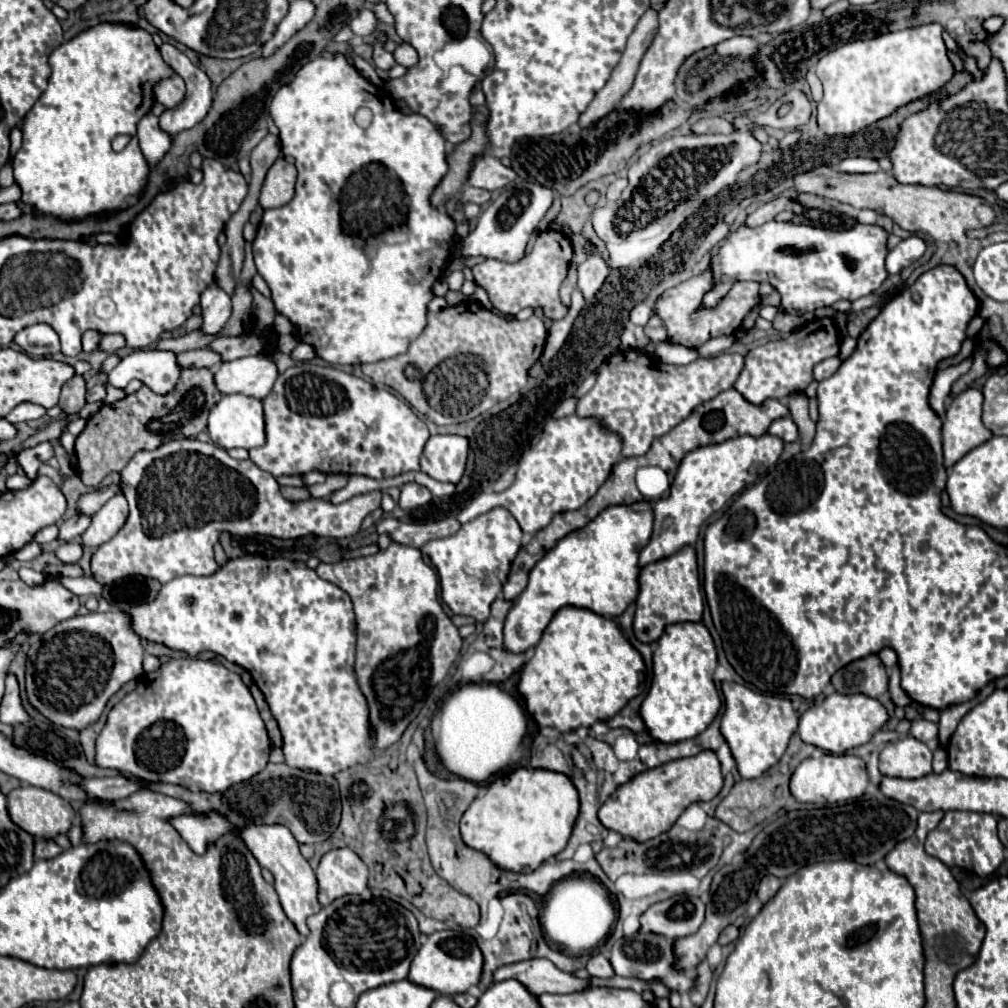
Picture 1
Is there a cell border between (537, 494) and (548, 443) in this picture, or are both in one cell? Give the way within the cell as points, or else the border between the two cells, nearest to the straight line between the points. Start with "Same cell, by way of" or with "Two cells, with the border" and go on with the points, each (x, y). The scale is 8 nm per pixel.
Same cell, by way of (543, 486)

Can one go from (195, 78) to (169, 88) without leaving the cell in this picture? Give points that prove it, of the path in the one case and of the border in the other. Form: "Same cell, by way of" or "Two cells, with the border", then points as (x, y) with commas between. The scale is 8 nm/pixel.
Two cells, with the border (167, 109), (177, 107), (178, 103), (181, 103), (182, 99), (186, 96), (185, 80), (178, 74), (175, 74)

